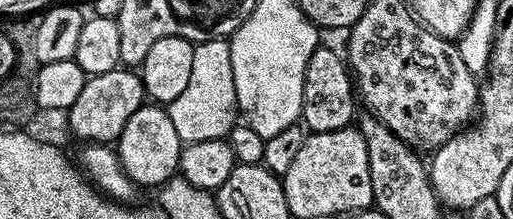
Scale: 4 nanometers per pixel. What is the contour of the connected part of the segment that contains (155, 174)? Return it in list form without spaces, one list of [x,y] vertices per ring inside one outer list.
[[[145,104],[137,112],[133,112],[117,143],[119,165],[139,188],[143,186],[159,188],[164,182],[176,177],[180,149],[177,128],[173,128],[173,120],[169,120],[166,109],[159,104]]]

